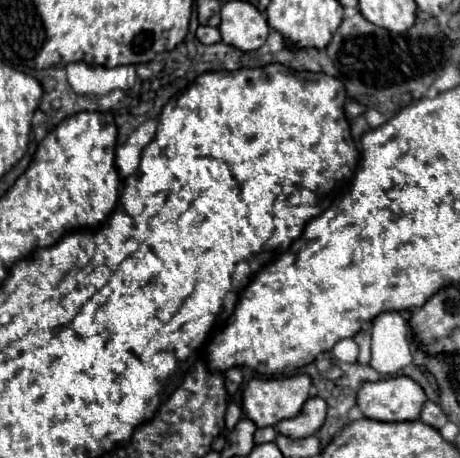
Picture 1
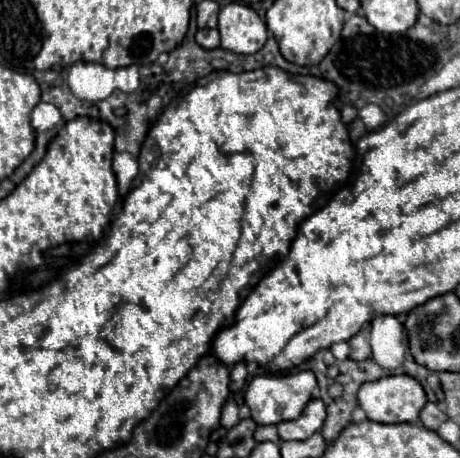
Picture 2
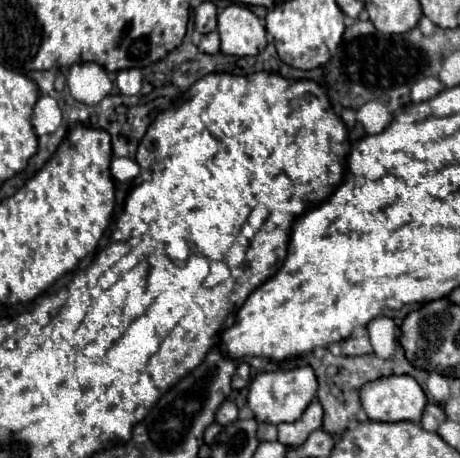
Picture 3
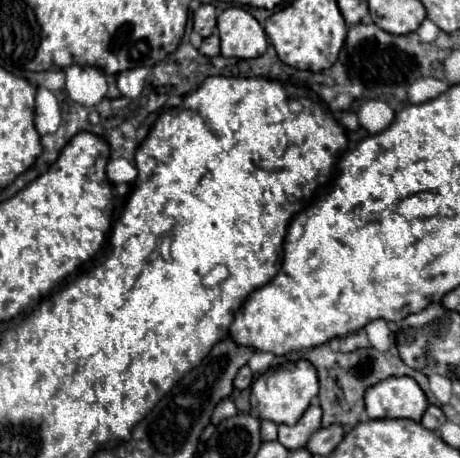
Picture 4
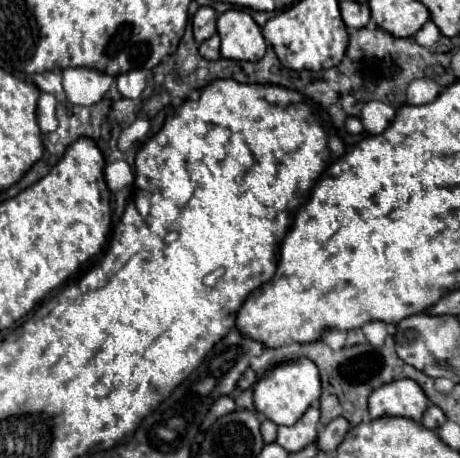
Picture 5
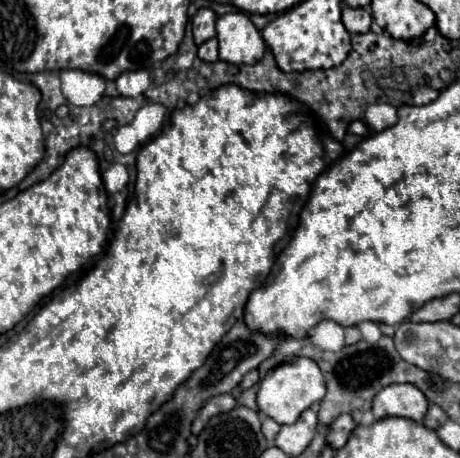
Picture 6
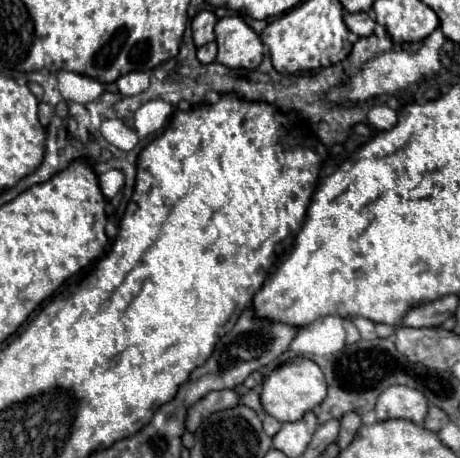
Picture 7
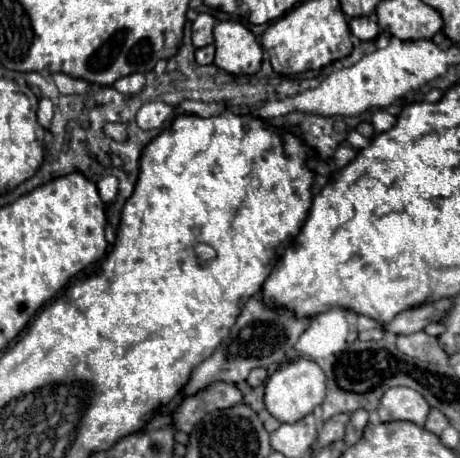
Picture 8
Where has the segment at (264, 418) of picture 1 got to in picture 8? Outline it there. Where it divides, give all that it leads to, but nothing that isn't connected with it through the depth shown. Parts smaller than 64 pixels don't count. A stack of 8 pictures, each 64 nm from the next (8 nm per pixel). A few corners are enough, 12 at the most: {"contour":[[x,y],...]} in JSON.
{"contour":[[298,358],[270,374],[266,410],[296,422],[326,394],[322,368]]}

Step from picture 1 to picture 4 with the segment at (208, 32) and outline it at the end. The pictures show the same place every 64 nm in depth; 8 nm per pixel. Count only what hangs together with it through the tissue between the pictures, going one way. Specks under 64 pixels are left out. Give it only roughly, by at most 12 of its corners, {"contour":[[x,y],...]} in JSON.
{"contour":[[218,34],[202,40],[200,54],[218,56]]}

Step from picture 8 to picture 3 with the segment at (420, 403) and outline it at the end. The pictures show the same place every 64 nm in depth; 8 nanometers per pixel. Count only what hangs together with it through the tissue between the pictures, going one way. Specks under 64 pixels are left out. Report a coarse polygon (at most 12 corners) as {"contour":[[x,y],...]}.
{"contour":[[412,376],[360,390],[370,420],[420,422],[426,394]]}

